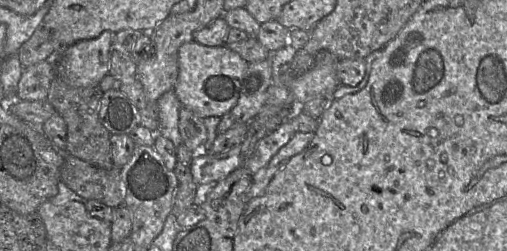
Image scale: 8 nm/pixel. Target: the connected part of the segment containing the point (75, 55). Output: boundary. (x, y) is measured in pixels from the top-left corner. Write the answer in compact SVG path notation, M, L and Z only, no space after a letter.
M104 31L96 38L82 40L65 48L55 62L56 75L74 87L99 85L104 76L109 74L110 54L112 52L114 34L110 31Z

